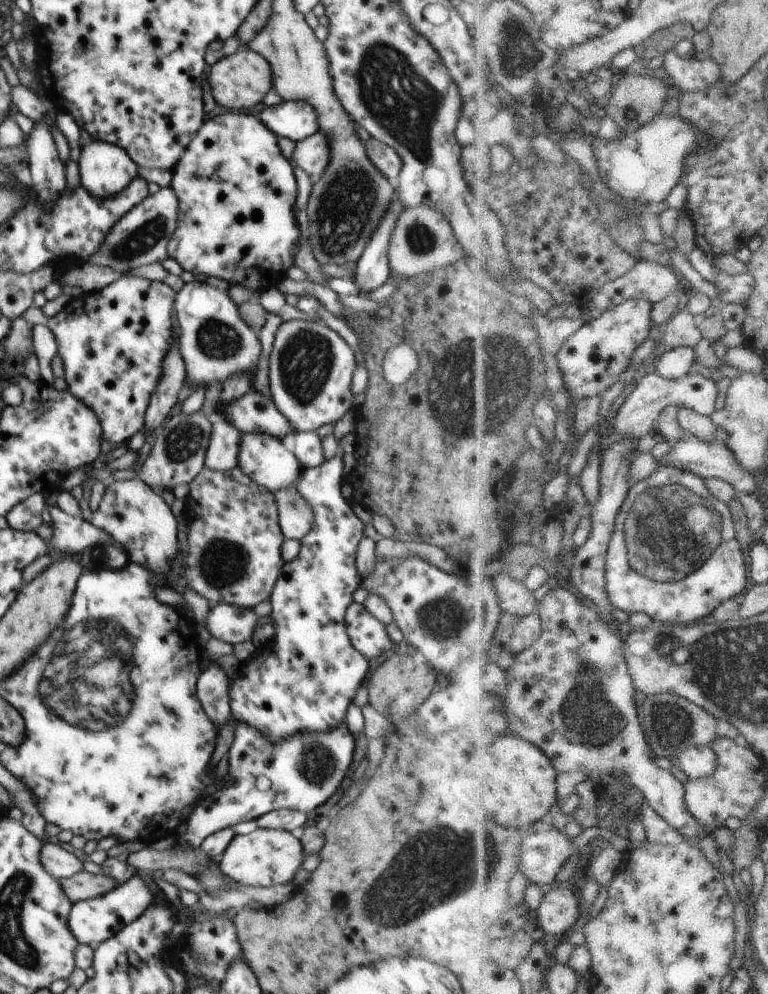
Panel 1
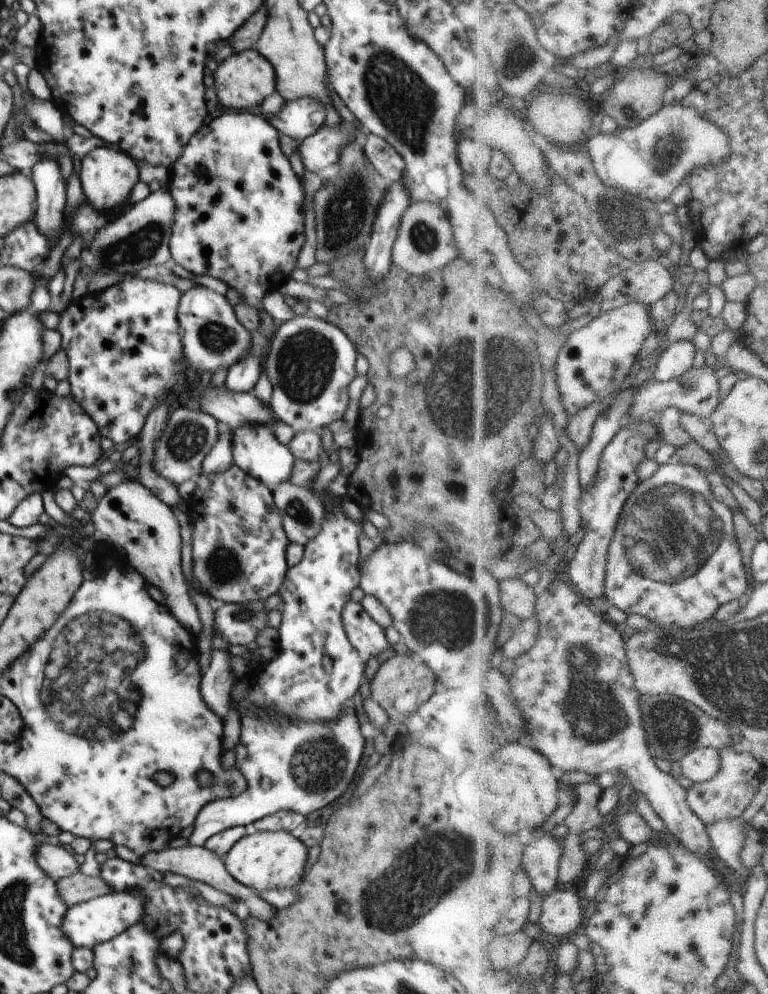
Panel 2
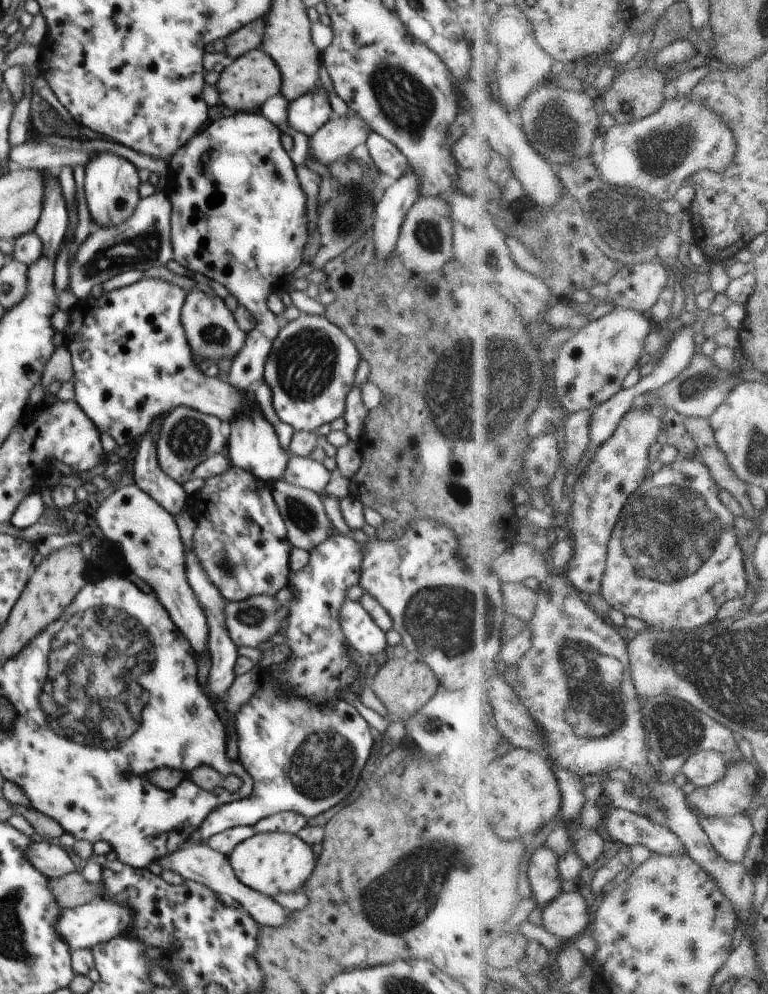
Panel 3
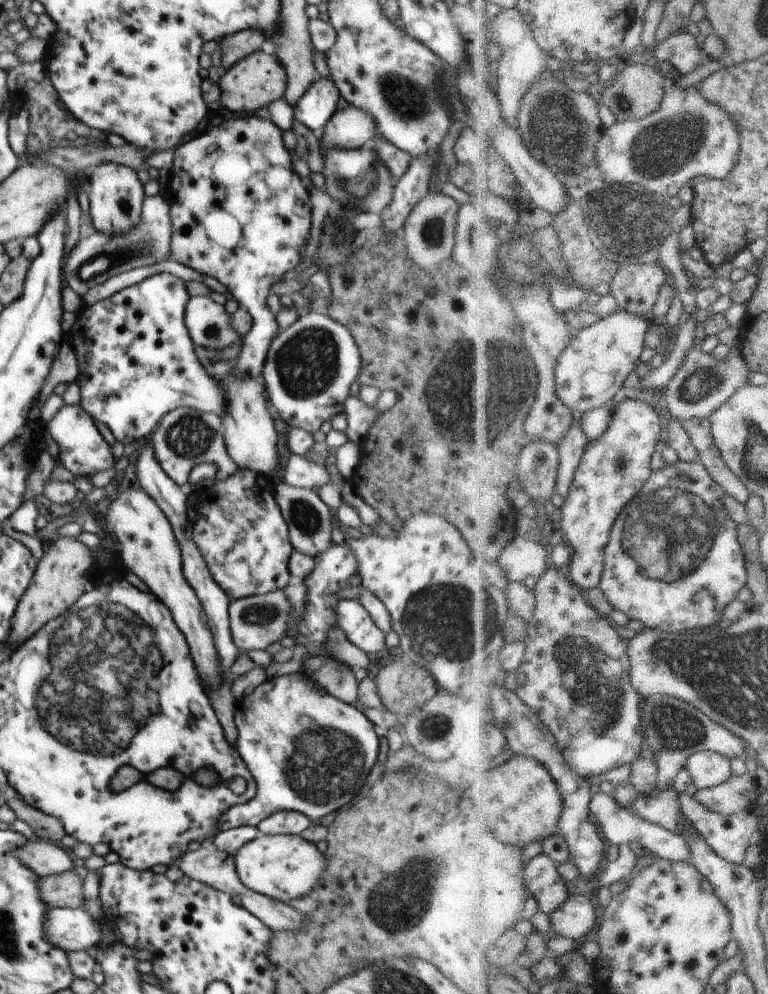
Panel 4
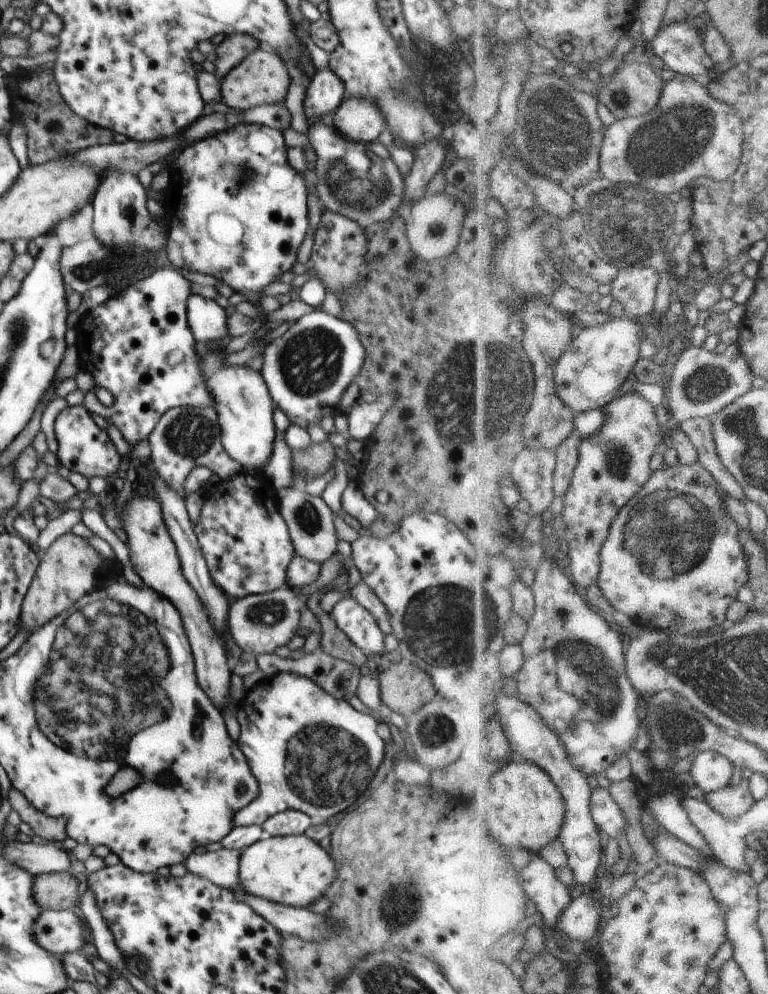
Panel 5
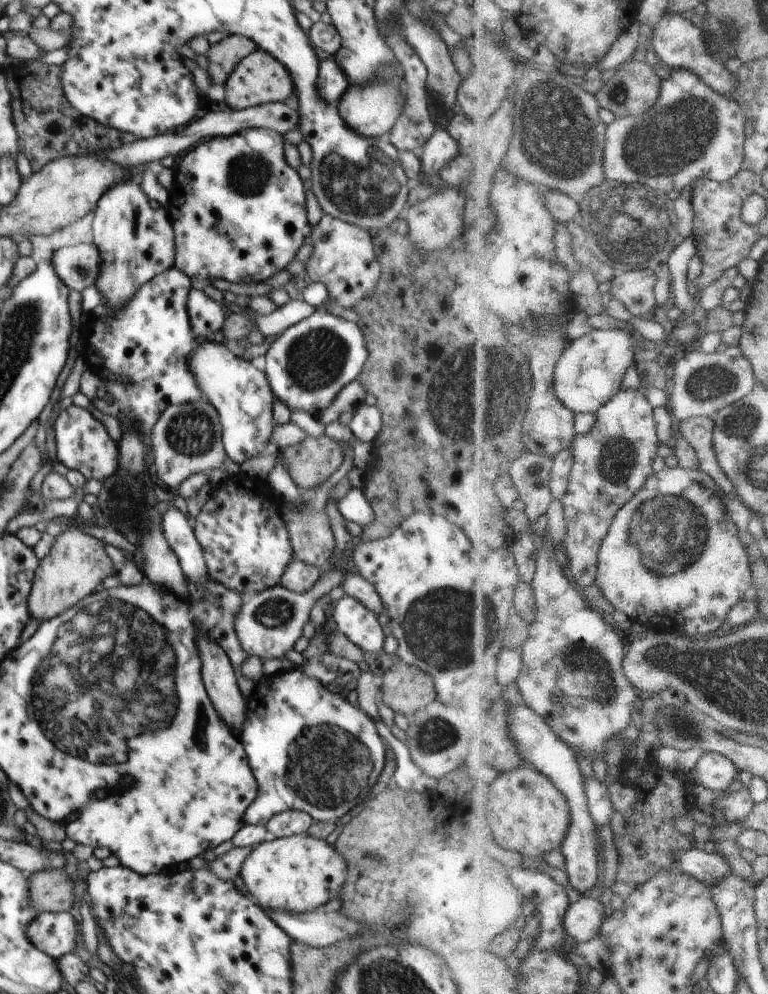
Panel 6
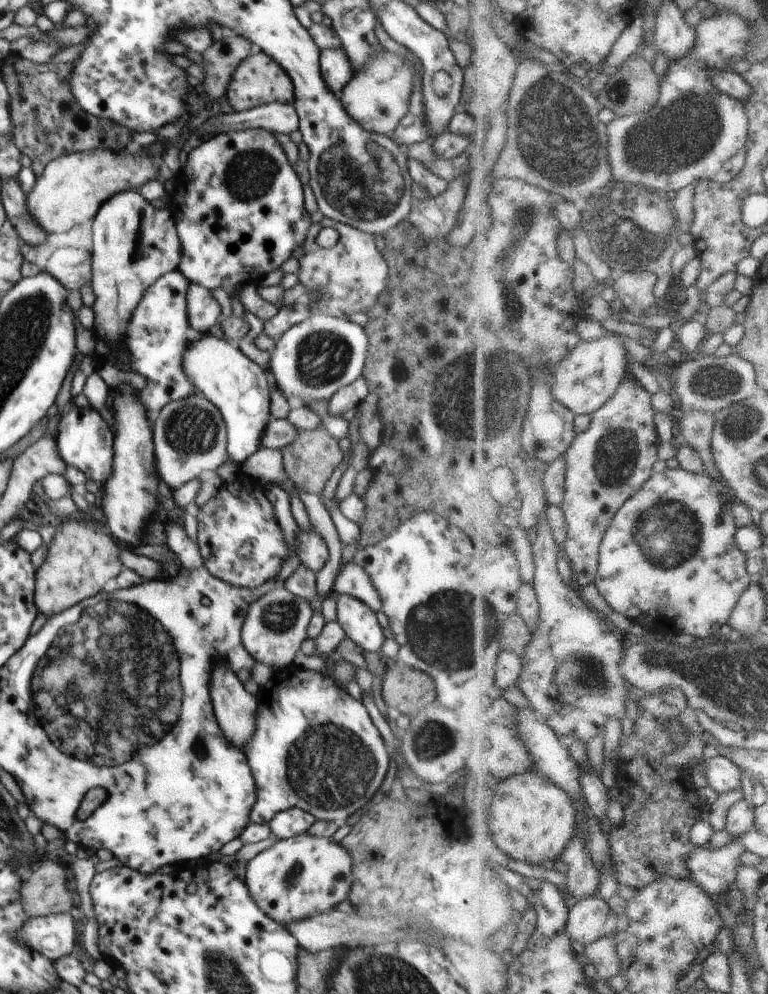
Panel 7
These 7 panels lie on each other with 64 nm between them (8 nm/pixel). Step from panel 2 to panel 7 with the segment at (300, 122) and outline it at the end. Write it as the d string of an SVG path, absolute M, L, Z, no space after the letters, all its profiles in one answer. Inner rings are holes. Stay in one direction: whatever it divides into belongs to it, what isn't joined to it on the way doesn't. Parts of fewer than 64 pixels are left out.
M341 47L334 50L321 50L319 64L328 92L338 97L342 88L353 78L352 66L350 60L346 58L346 52Z

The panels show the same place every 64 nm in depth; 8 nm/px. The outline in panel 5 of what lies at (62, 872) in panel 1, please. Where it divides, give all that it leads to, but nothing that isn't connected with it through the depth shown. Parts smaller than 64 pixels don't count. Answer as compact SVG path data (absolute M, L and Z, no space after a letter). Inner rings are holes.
M29 839L8 842L2 856L34 877L68 871L71 865L67 852L59 844L36 844Z

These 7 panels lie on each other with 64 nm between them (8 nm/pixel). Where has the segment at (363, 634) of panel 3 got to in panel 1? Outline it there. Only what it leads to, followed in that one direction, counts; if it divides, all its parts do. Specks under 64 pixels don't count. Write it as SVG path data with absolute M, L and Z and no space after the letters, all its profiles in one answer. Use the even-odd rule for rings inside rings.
M352 602L348 605L345 627L352 646L367 659L378 658L395 646L386 627L363 604Z

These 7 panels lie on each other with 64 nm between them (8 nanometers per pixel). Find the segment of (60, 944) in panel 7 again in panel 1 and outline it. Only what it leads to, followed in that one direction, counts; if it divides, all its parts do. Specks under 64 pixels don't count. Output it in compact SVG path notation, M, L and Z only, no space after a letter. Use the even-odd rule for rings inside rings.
M139 872L128 882L118 885L114 890L103 894L102 896L78 901L71 906L67 925L70 932L76 938L78 944L88 945L94 948L97 944L114 936L123 926L134 922L139 916L145 913L145 910L152 904L158 886L152 881L150 875L144 875Z

